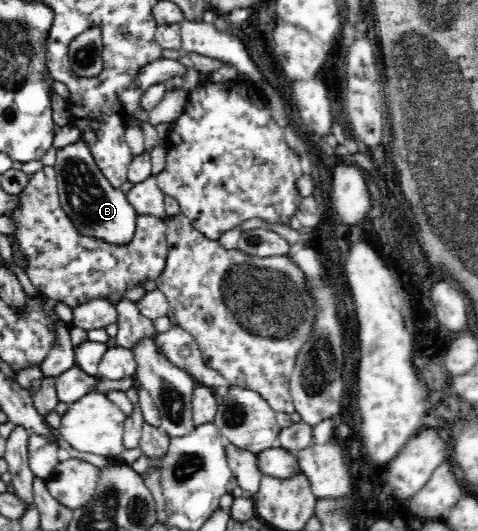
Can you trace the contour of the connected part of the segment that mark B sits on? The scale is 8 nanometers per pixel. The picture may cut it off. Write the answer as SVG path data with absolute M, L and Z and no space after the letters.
M78 141L57 149L55 169L61 208L85 237L97 237L106 243L129 245L136 228L135 208L127 201L121 188L111 186L97 166L89 147Z

